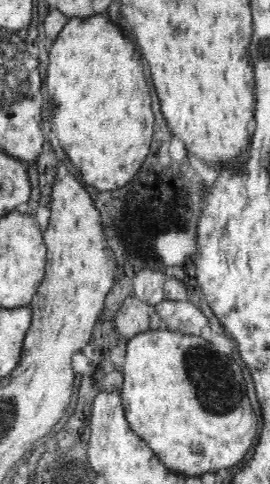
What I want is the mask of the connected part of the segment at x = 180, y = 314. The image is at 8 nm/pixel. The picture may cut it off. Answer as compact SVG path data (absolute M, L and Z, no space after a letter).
M164 297L153 304L155 312L166 322L166 329L187 335L201 335L201 328L209 321L199 308L186 300L170 301Z

